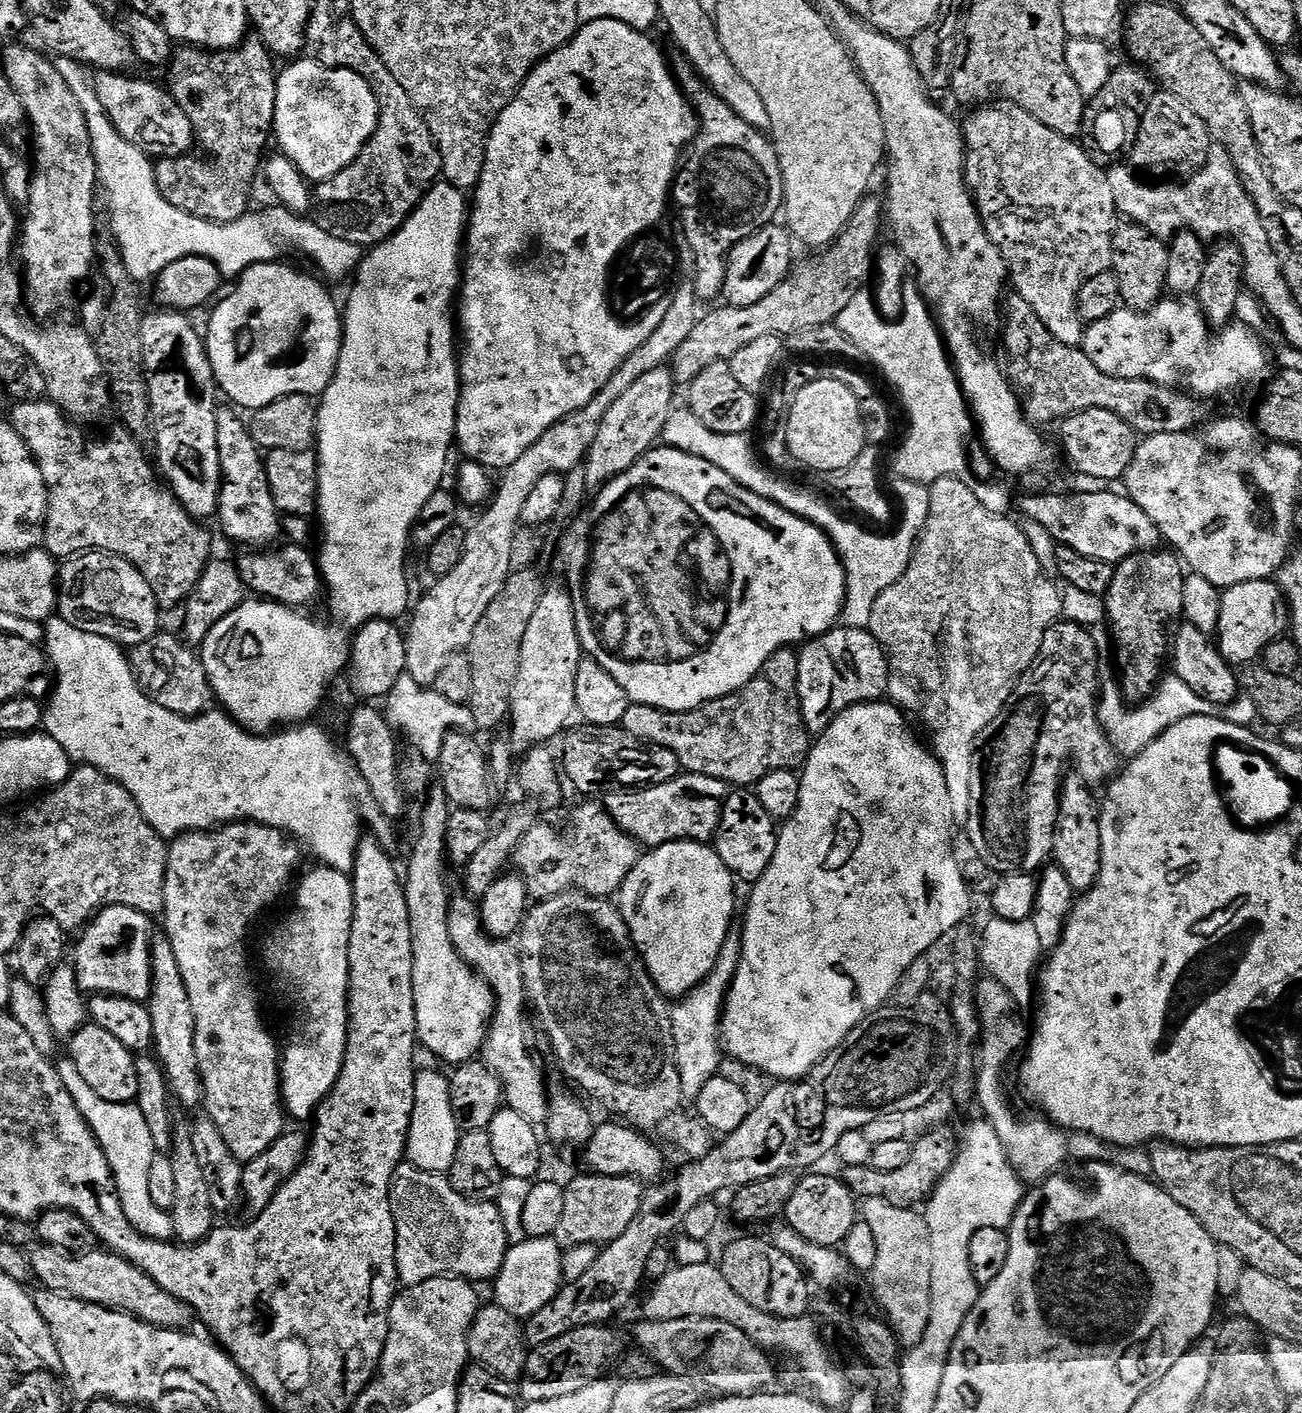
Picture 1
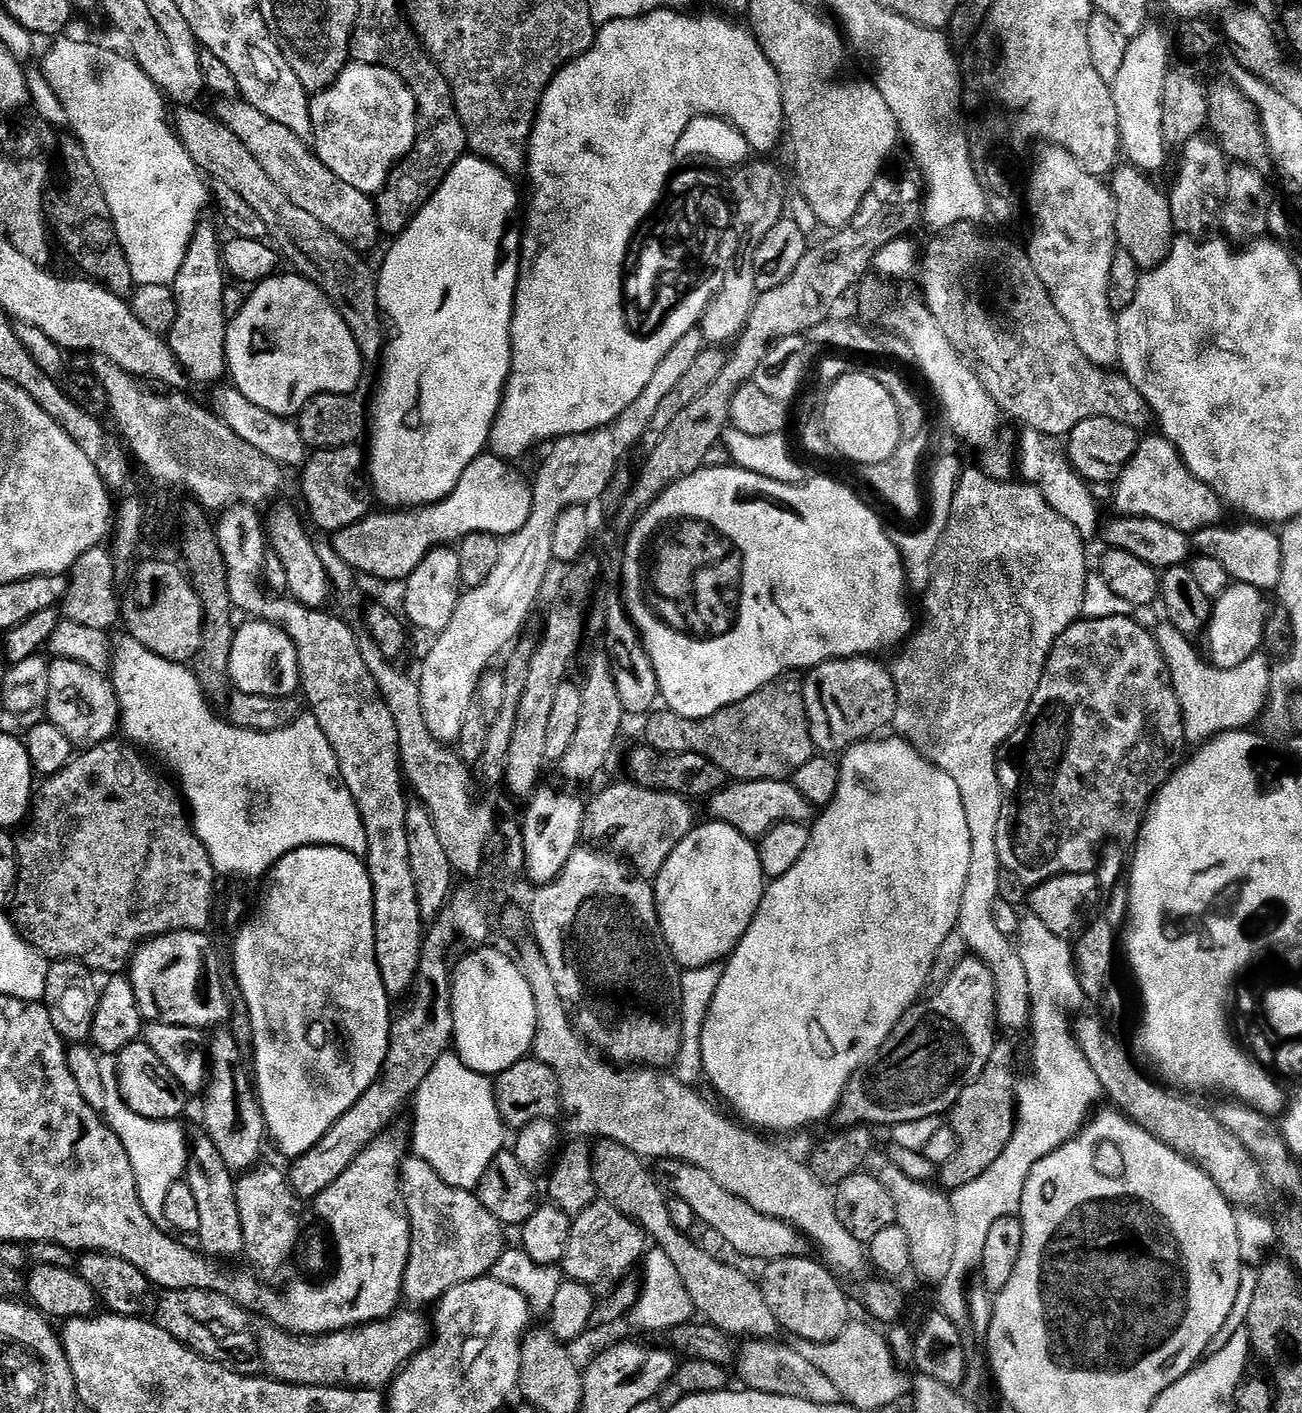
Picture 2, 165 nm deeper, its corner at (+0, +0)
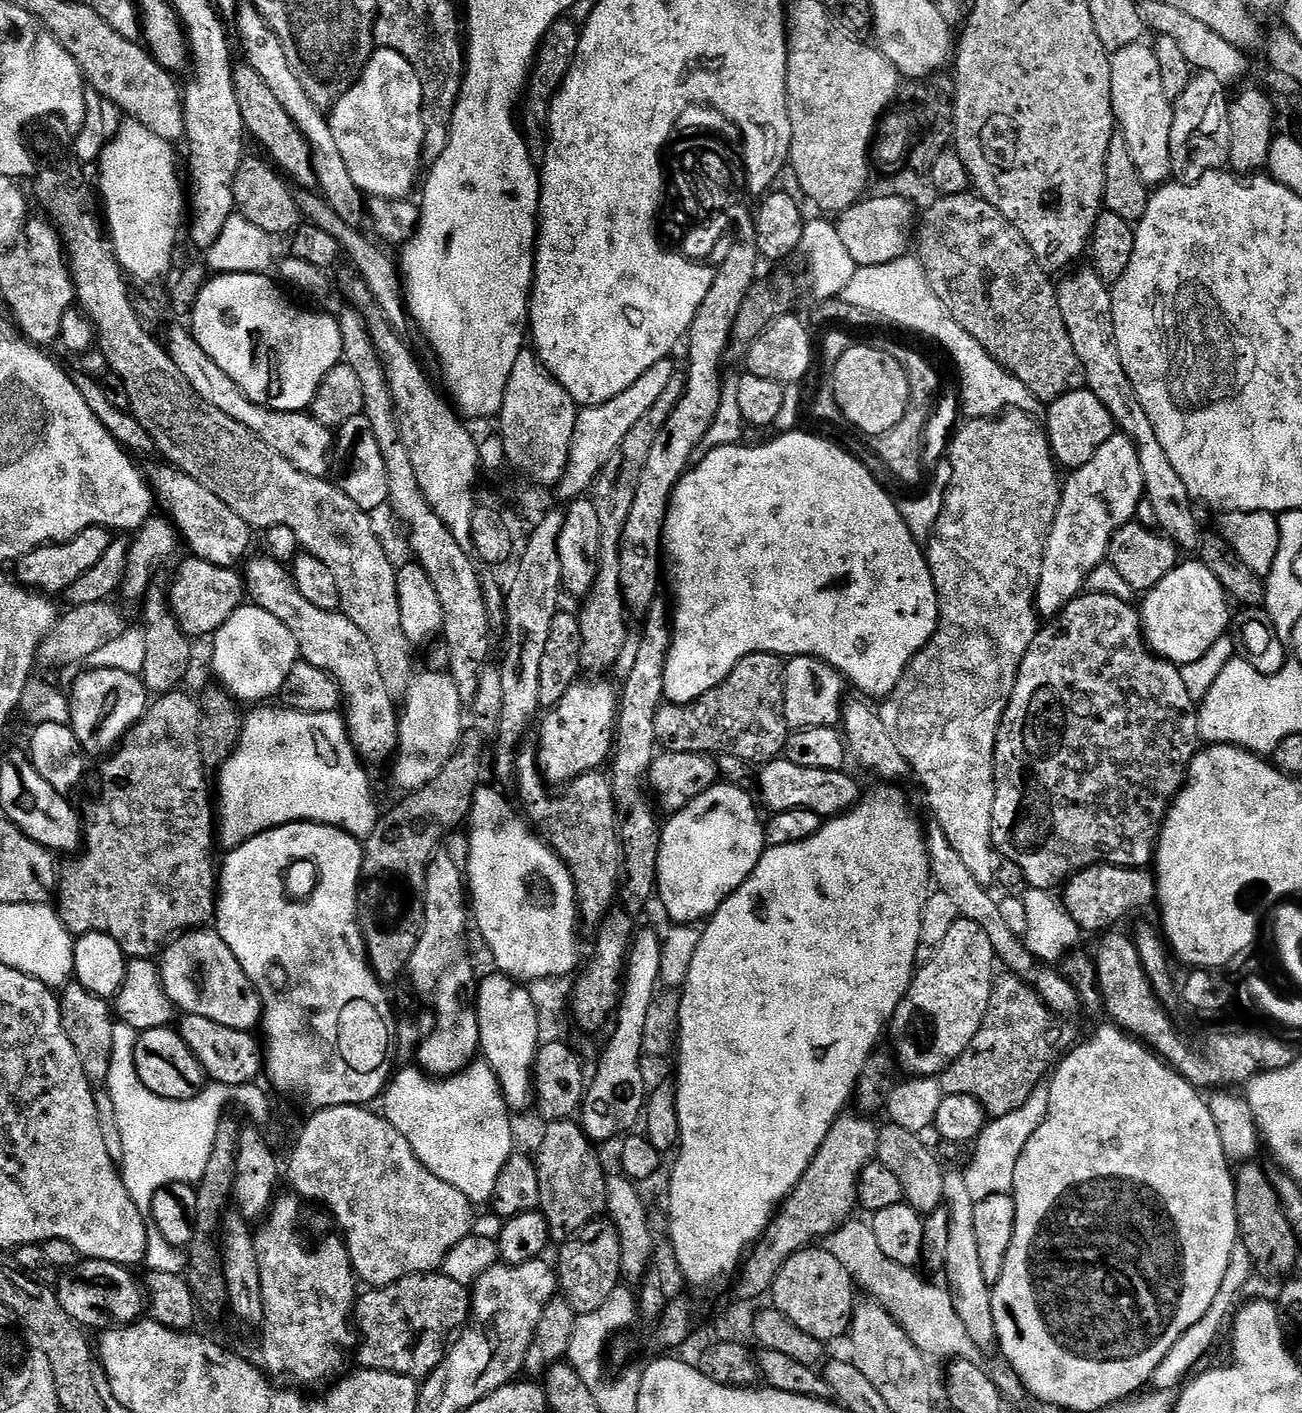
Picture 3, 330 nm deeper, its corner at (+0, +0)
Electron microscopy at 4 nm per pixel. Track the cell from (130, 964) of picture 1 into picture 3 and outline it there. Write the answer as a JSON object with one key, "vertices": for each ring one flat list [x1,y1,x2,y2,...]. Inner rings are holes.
{"vertices":[[193,930,177,936,164,949,158,967,166,994,181,1013,198,1014,202,1018,210,1018,210,1022,243,1032,261,1027,264,1004,258,990,250,978,246,978,242,966,238,966,238,958,234,958,219,931]]}

